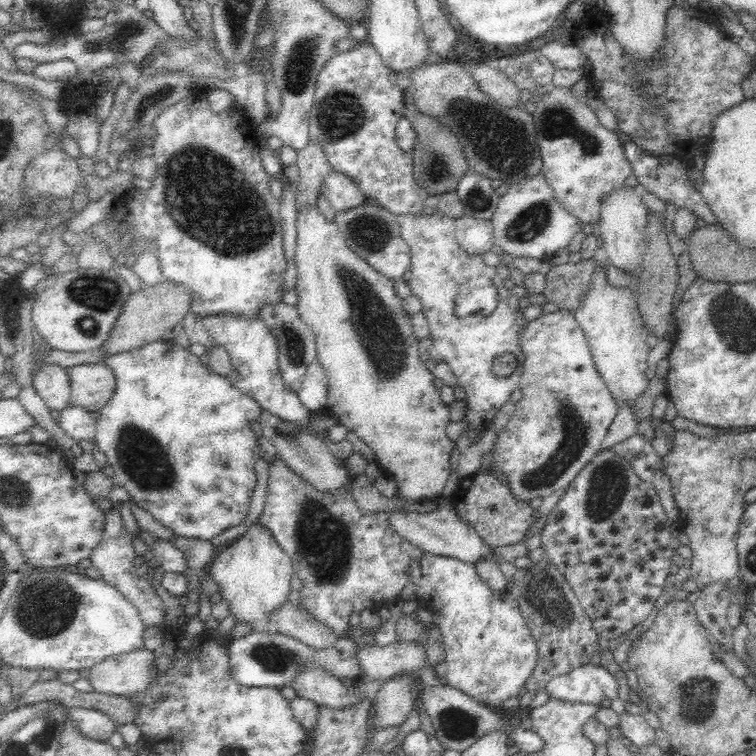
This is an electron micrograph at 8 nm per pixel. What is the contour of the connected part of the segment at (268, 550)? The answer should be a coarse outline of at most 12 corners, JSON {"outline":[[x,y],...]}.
{"outline":[[252,523],[209,567],[251,632],[288,602],[294,571],[270,529]]}

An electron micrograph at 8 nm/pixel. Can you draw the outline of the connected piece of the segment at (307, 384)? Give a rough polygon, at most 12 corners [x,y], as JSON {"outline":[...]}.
{"outline":[[318,360],[297,390],[306,409],[324,409],[327,374]]}

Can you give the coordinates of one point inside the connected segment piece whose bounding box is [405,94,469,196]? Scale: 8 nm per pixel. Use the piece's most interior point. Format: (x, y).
(438, 158)

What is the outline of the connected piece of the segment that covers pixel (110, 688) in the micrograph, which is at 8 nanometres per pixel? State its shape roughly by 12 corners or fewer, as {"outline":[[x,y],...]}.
{"outline":[[144,647],[105,658],[89,669],[94,692],[144,692],[154,655]]}

